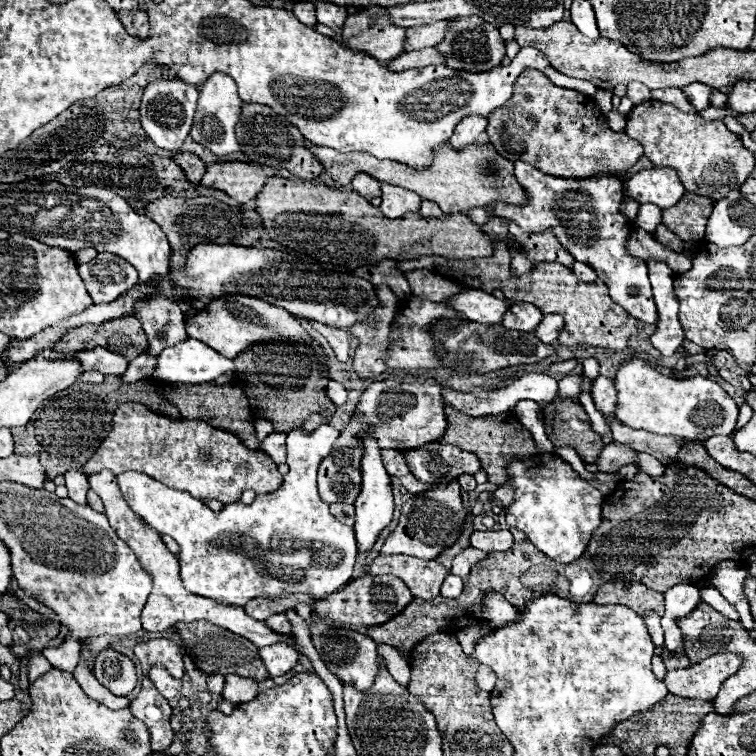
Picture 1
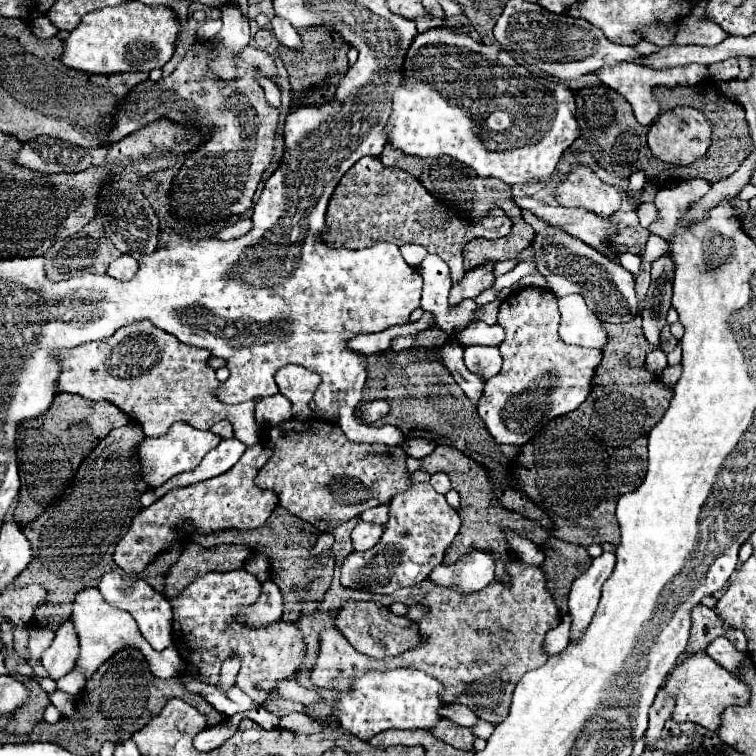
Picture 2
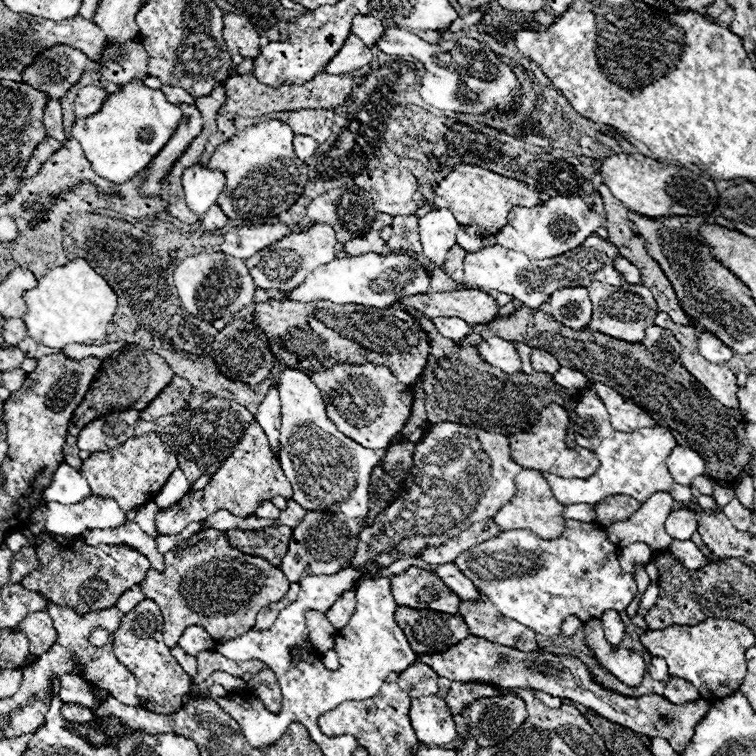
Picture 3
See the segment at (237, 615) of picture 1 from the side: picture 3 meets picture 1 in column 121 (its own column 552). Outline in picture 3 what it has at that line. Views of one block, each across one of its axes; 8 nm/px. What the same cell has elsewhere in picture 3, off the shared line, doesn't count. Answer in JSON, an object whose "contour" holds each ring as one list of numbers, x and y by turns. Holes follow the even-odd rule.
{"contour":[[524,468,524,470,516,476,516,496,514,496,514,500,512,500,510,504,506,504,506,506,494,516,494,520,500,524,502,532,504,532,504,530,514,530,514,528,530,528,532,532,536,532,536,534,542,536,542,538,554,538,554,536,560,536,560,532,562,532,564,526,566,526,566,520,564,520,564,516,562,516,564,508,566,508,566,506,560,504,560,502,554,498,554,494,552,494,546,478,542,476,542,472]]}

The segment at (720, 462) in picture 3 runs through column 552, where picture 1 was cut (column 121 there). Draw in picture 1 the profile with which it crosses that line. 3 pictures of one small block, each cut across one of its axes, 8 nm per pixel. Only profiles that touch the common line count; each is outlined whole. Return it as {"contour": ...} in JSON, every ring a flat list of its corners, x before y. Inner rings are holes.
{"contour":[[126,316,124,320,84,324,82,328,74,328,54,346,54,352,68,356,96,346,102,346,114,354,122,354,130,362,148,350,148,340,140,320]]}

